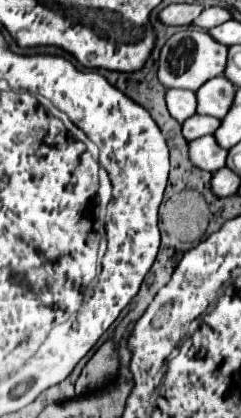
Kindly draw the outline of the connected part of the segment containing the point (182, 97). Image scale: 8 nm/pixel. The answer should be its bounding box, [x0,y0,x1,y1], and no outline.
[167,90,197,122]

